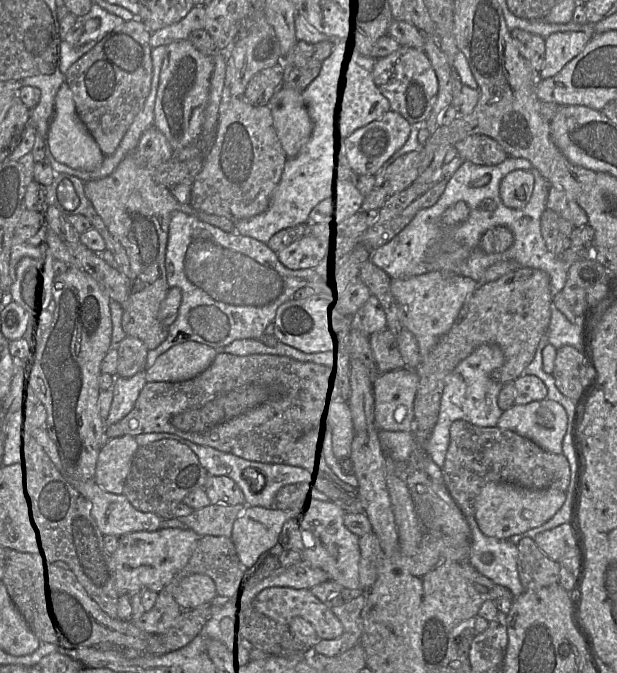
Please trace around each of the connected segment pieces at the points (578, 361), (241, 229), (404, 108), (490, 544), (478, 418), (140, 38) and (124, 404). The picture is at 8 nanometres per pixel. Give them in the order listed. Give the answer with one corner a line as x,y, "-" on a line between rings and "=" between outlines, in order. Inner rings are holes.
568,345
557,349
555,367
552,375
555,379
558,390
564,396
573,400
574,405
579,403
584,398
591,381
588,363
584,354
575,347
=
339,44
333,45
330,55
321,63
319,74
300,92
312,121
311,135
297,155
287,158
269,208
254,217
233,221
233,233
251,237
266,244
282,229
307,224
310,210
325,197
332,181
338,177
333,120
340,102
340,70
353,55
351,51
354,50
347,50
=
401,46
395,52
373,61
373,78
389,100
390,110
401,114
411,124
426,121
438,93
438,79
424,49
=
466,516
470,529
471,565
494,583
508,588
515,598
524,589
518,573
518,547
509,540
488,537
480,530
474,516
=
483,344
463,359
446,377
441,399
438,422
426,442
429,457
440,468
443,467
450,445
450,429
454,421
465,420
480,427
495,427
502,411
498,406
498,395
503,384
492,378
492,372
501,367
504,356
499,346
=
138,18
125,21
102,38
67,71
76,110
105,156
119,146
150,93
153,75
151,32
=
139,372
129,378
118,377
112,388
113,400
106,418
107,425
118,422
133,409
146,383
145,372

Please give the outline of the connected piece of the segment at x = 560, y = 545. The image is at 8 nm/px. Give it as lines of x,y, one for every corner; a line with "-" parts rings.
567,523
543,531
534,537
539,549
551,560
560,562
566,557
577,557
577,540

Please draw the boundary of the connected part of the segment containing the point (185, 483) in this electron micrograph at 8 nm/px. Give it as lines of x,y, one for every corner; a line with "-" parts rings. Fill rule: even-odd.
161,439
138,448
124,487
125,496
142,512
155,513
163,519
174,518
176,506
196,489
203,489
209,474
191,449
174,440

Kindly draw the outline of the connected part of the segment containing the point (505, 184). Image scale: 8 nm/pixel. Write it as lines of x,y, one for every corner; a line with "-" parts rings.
516,169
501,180
500,198
506,207
520,209
529,202
533,189
533,174
528,170

